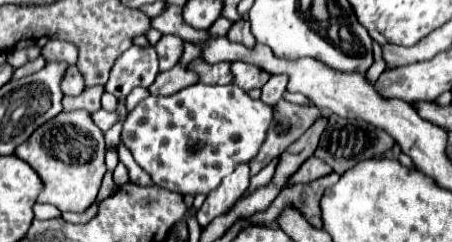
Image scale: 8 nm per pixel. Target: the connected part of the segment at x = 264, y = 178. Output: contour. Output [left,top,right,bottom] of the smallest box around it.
[242,157,279,198]

